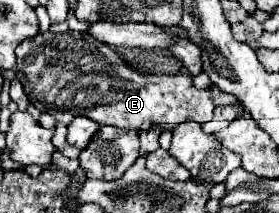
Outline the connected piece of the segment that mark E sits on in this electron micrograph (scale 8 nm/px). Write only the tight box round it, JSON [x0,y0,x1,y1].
[16,32,216,128]

